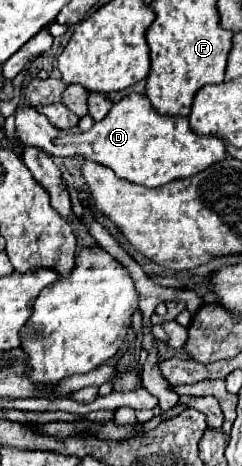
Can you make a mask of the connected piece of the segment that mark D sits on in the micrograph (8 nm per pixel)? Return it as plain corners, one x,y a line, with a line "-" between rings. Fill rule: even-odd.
128,94
116,102
110,114
96,122
88,132
72,134
54,128
46,116
34,108
16,110
16,134
24,146
38,146
50,156
60,158
84,158
106,168
112,168
118,178
148,188
164,186
172,180
190,178
208,166
226,158
226,148
214,138
194,136
188,126
188,118
182,116
160,116
152,110
152,104
142,94

